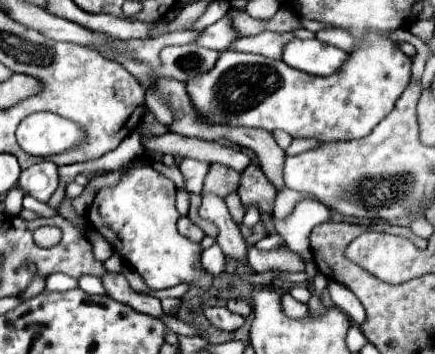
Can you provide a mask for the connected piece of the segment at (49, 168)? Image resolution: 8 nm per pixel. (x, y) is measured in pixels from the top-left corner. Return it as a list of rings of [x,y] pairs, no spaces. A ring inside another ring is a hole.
[[[41,161],[23,169],[19,175],[19,189],[35,197],[41,203],[47,203],[57,189],[57,171],[55,163]]]

